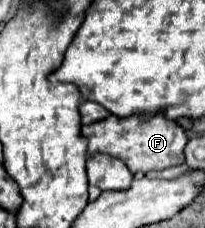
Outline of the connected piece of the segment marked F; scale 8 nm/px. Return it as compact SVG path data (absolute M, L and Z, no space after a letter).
M162 115L152 117L150 121L142 121L140 117L106 117L96 121L94 125L82 127L82 137L88 141L88 157L96 153L106 153L110 157L122 159L130 173L148 173L148 171L162 171L174 165L184 163L184 145L188 141L186 131Z

